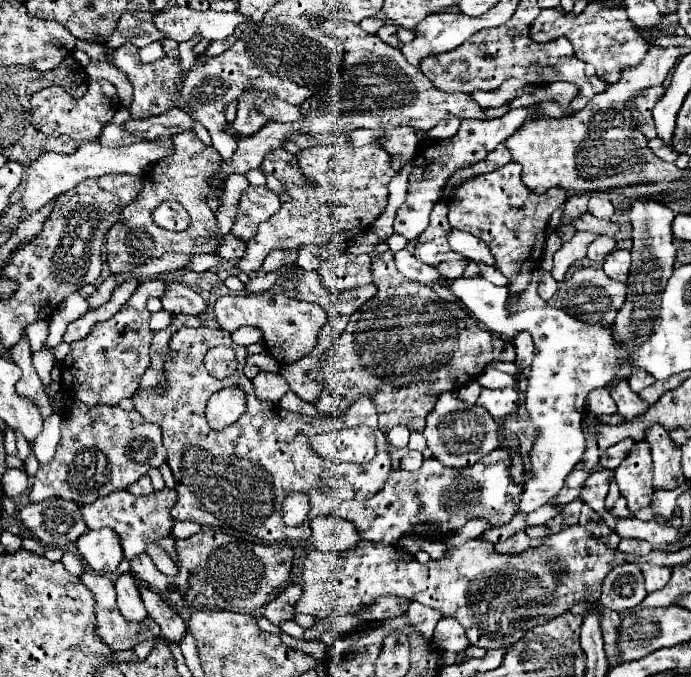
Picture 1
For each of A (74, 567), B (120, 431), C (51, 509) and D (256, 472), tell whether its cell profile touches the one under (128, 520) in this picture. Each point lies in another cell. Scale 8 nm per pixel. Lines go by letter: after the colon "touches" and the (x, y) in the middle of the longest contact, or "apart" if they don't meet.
A: apart
B: touches (103, 495)
C: touches (82, 518)
D: touches (174, 504)

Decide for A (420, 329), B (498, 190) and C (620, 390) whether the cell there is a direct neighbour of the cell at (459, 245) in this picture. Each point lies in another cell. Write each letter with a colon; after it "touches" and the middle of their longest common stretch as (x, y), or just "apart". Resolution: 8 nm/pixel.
A: apart
B: touches (480, 239)
C: apart

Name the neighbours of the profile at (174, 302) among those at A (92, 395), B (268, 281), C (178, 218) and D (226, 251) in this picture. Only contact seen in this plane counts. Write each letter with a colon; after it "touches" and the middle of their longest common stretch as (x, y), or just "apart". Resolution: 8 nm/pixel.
A: touches (164, 289)
B: apart
C: apart
D: apart

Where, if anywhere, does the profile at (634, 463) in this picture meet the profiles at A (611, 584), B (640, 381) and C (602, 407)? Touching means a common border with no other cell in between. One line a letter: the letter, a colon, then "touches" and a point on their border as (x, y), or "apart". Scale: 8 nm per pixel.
A: apart
B: apart
C: apart

